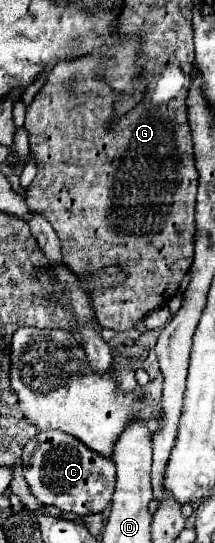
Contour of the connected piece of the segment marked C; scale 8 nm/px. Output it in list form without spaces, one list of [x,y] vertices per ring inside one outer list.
[[[37,431],[37,435],[27,441],[23,449],[23,477],[31,493],[37,497],[41,505],[53,505],[63,513],[75,513],[75,515],[89,515],[89,513],[105,511],[107,505],[111,503],[113,485],[115,485],[113,461],[93,453],[91,449],[85,449],[81,441],[61,431]]]

